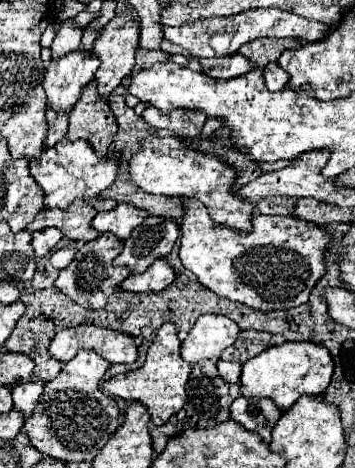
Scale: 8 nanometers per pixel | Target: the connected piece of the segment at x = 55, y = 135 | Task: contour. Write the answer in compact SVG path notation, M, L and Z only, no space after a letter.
M52 109L46 111L46 123L48 123L48 131L46 131L46 139L44 139L44 145L46 147L52 147L56 145L60 139L66 137L66 131L68 131L68 115L64 113L54 113Z

